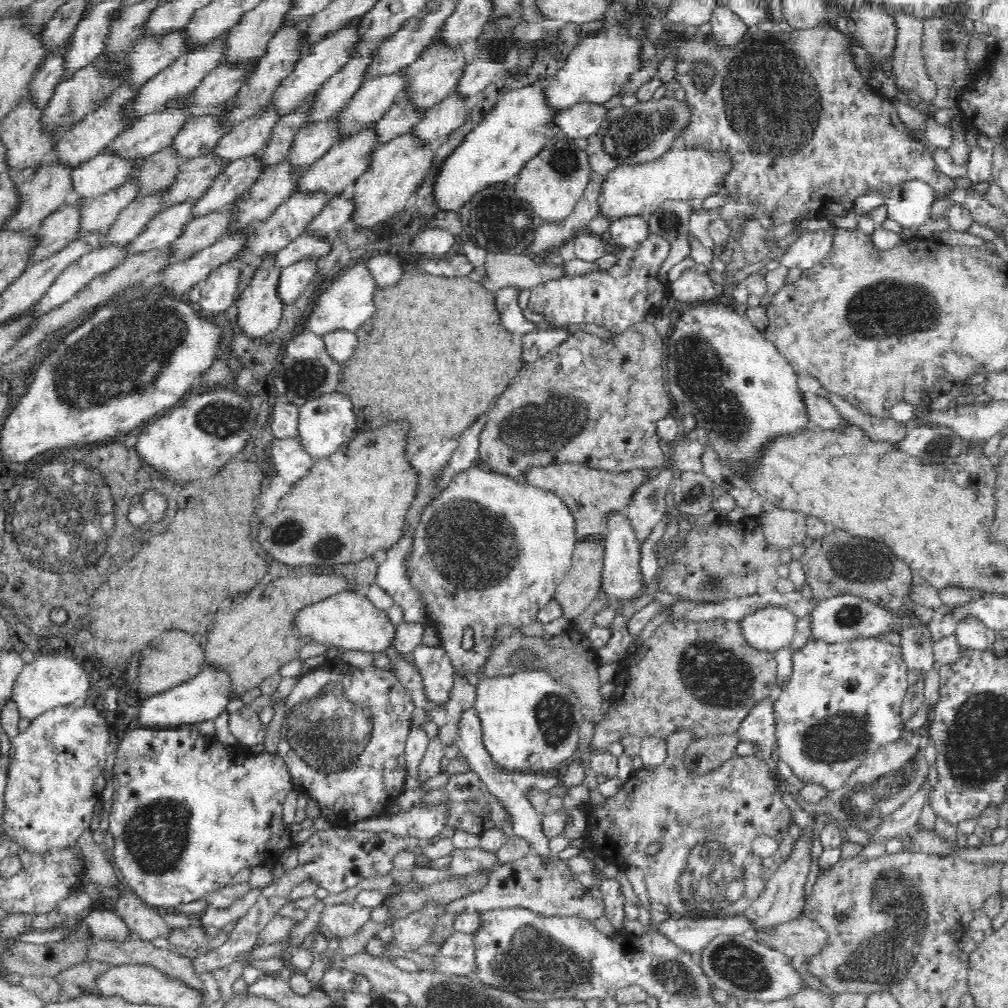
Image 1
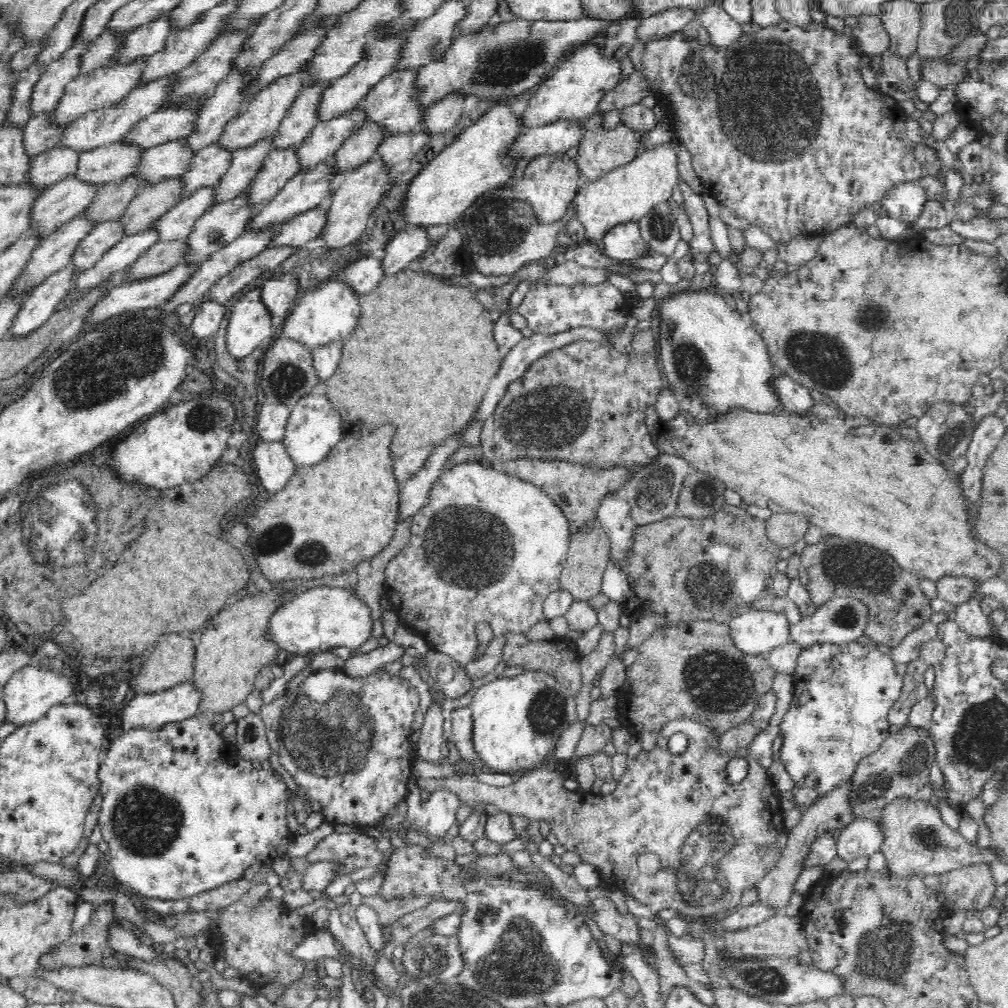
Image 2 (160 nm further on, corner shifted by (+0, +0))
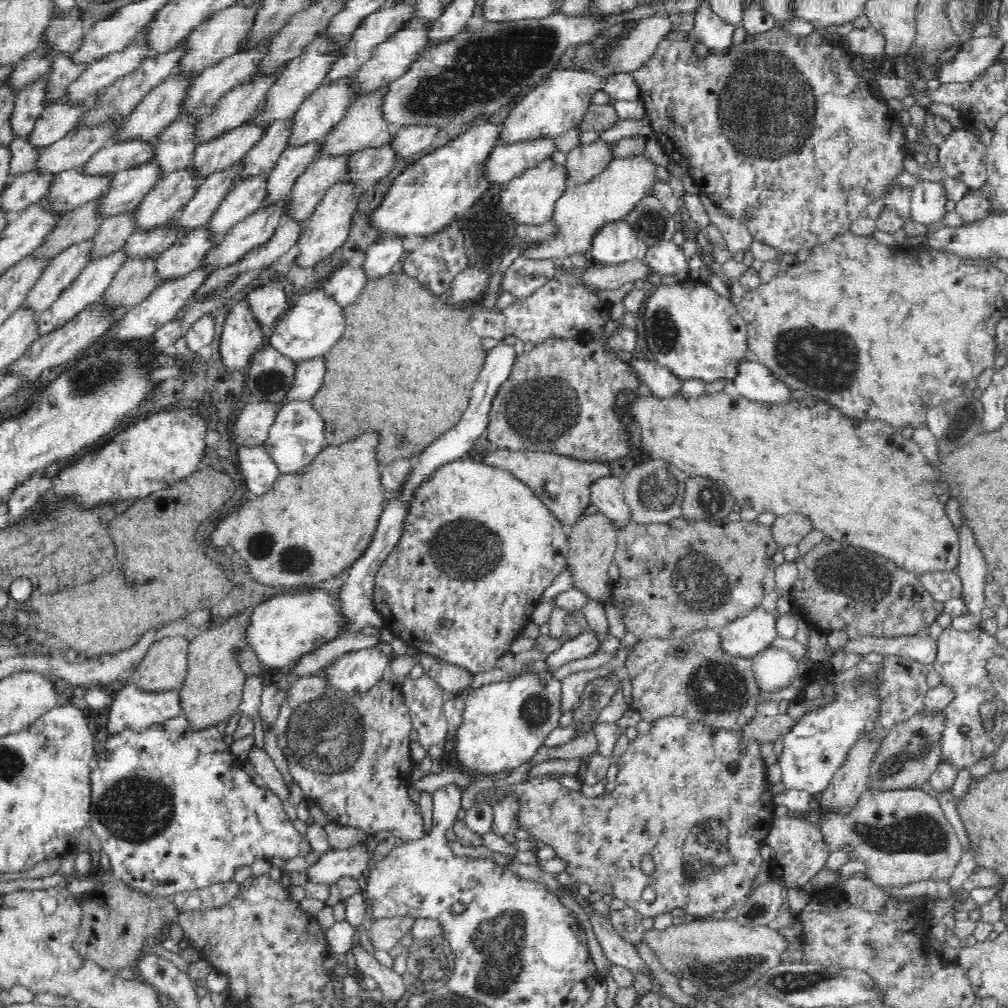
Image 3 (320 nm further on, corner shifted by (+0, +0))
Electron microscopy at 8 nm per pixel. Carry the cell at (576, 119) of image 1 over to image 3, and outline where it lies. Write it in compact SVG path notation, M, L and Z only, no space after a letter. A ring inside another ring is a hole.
M544 135L532 140L519 140L513 143L500 142L486 160L486 170L491 184L508 183L558 152L554 137Z

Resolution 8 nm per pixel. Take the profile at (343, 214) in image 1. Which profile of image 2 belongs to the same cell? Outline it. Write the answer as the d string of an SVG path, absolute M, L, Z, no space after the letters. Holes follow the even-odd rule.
M310 209L292 217L289 222L282 224L280 234L272 240L270 246L296 245L304 246L312 238L321 236L328 224L328 209Z

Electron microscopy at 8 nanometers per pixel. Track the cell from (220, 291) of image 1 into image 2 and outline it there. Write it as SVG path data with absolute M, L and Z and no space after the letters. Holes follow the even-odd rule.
M206 299L202 301L195 310L195 314L190 324L190 332L198 340L213 338L220 328L220 322L226 314L224 303L216 299Z

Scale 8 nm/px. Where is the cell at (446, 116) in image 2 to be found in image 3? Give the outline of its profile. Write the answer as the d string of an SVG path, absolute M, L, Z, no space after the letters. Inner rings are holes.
M400 124L392 129L394 138L391 144L398 158L414 155L431 146L441 129L446 128L440 128L440 125Z

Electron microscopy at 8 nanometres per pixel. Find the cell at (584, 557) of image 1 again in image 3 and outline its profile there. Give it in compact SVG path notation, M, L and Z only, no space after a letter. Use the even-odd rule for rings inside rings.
M594 510L585 514L576 524L567 529L569 549L566 569L573 587L590 599L603 602L611 596L607 568L614 561L617 532L618 528L615 528L610 520L604 517L604 514Z

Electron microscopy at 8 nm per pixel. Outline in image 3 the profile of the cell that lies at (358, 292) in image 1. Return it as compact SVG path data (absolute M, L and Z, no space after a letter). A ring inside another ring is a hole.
M314 288L305 294L296 296L286 314L278 320L269 344L292 361L298 362L324 355L344 334L346 313L344 306L336 301L336 297L328 295L323 288Z

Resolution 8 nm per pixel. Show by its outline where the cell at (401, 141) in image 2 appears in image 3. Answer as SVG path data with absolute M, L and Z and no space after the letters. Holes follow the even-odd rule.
M391 143L377 147L361 148L352 152L352 156L350 156L350 168L348 168L349 176L347 180L356 185L356 191L358 191L358 188L368 190L376 182L378 183L382 178L388 176L396 162L398 162L398 153L396 153L396 149L392 147Z

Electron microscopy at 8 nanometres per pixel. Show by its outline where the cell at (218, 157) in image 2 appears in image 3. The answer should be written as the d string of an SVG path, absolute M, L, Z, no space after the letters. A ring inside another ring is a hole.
M191 165L166 172L136 208L138 229L152 228L174 218L196 196L203 179Z

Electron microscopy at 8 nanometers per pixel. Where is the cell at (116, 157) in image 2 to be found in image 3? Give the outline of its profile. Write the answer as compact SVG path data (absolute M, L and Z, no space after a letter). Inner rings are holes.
M84 169L60 171L46 196L47 208L66 212L78 208L90 200L102 197L112 184L113 174L86 173Z

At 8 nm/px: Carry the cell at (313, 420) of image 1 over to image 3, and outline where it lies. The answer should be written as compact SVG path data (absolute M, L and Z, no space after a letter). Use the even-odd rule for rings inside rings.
M292 400L280 405L269 438L263 445L276 461L281 474L294 473L305 469L327 446L325 429L324 418L316 411L312 400Z

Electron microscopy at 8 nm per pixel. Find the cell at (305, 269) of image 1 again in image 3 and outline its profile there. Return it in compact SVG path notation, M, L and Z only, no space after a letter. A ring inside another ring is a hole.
M267 282L262 286L256 287L251 290L247 294L247 300L250 303L250 307L252 307L252 311L254 311L254 317L260 321L260 326L262 326L262 331L264 334L268 334L268 338L270 338L270 334L274 332L274 328L276 328L276 324L284 314L286 314L287 310L291 307L291 300L286 296L286 290L284 290L284 286L282 284L278 284L278 282Z

